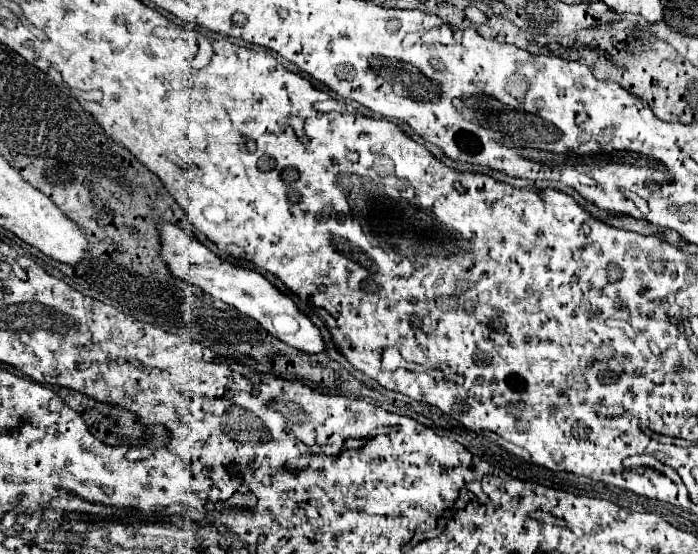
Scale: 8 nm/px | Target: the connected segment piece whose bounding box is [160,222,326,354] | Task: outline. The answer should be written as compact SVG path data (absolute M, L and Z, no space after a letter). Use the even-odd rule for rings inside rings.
M162 222L160 236L162 236L162 258L174 276L202 288L204 292L222 300L224 304L234 306L240 314L246 314L246 316L258 320L270 334L274 334L278 340L286 342L288 346L294 346L302 352L314 352L314 354L326 352L326 342L322 338L320 328L298 308L294 298L280 292L262 274L236 266L236 264L216 256L194 234L184 232L182 228L178 228L174 224Z

